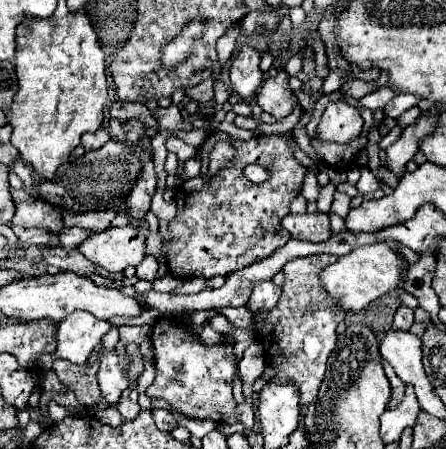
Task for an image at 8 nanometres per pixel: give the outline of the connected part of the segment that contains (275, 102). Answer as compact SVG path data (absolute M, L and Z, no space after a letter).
M279 72L275 78L267 78L255 98L257 104L263 108L263 112L269 112L275 118L289 116L297 104L297 98L289 88L287 78L289 76L285 72Z

